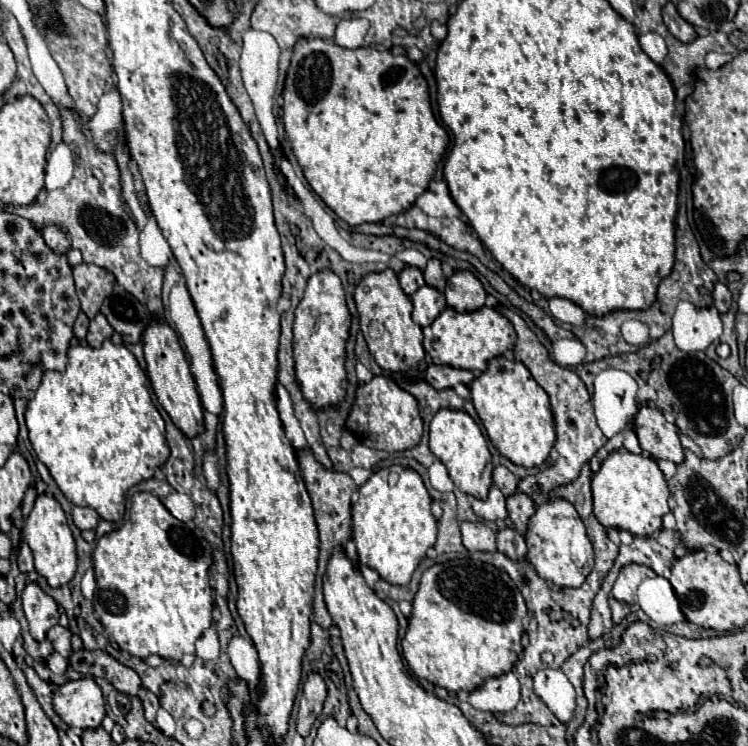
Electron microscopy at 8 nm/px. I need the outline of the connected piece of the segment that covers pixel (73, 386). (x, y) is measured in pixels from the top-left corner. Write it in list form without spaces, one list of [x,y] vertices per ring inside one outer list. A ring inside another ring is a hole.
[[[104,340],[100,348],[74,346],[68,358],[64,372],[44,372],[34,398],[28,402],[26,424],[30,442],[72,504],[90,506],[104,520],[118,522],[124,516],[126,492],[138,482],[152,478],[154,468],[162,466],[170,456],[164,418],[150,398],[144,370],[126,346],[116,346],[112,340]]]

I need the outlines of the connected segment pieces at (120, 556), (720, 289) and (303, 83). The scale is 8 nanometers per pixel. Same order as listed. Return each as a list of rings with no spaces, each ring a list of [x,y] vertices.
[[[148,492],[132,498],[130,520],[110,534],[102,536],[94,548],[94,570],[98,590],[94,594],[94,612],[114,642],[128,654],[146,660],[150,654],[180,660],[182,654],[194,654],[194,642],[212,624],[212,588],[208,568],[212,564],[210,546],[196,538],[184,522],[176,520],[166,506]]]
[[[718,282],[716,286],[714,286],[714,304],[716,304],[716,308],[724,314],[728,308],[730,308],[730,304],[732,304],[732,292],[728,290],[728,286],[726,284],[722,284],[722,282]]]
[[[300,38],[294,46],[282,96],[284,130],[308,184],[350,226],[382,222],[410,208],[428,188],[436,162],[450,142],[448,132],[434,118],[428,84],[420,68],[406,54],[396,56],[392,50],[368,46],[348,50],[332,40]]]

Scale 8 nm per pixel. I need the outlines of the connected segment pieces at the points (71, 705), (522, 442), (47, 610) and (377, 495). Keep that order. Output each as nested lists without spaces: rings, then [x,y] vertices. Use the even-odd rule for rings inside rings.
[[[94,678],[70,680],[56,686],[54,710],[70,728],[96,728],[104,718],[104,696]]]
[[[504,356],[488,360],[486,370],[472,380],[470,394],[490,442],[502,456],[526,468],[540,466],[548,458],[556,438],[550,400],[520,360],[508,360]]]
[[[28,582],[20,598],[30,624],[30,632],[38,642],[42,642],[46,638],[48,628],[58,624],[58,604],[48,592],[40,588],[38,582]]]
[[[394,466],[394,472],[391,470],[376,470],[360,486],[358,500],[352,504],[352,536],[362,564],[374,568],[390,584],[408,584],[426,550],[436,542],[438,520],[430,510],[432,498],[420,474],[406,466]],[[395,472],[400,474],[400,480]]]

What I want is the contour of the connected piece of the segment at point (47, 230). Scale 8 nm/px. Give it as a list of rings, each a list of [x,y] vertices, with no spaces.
[[[56,224],[44,226],[44,228],[42,228],[42,236],[44,236],[46,244],[48,244],[56,254],[70,250],[70,242],[68,242],[66,234],[64,234]]]

